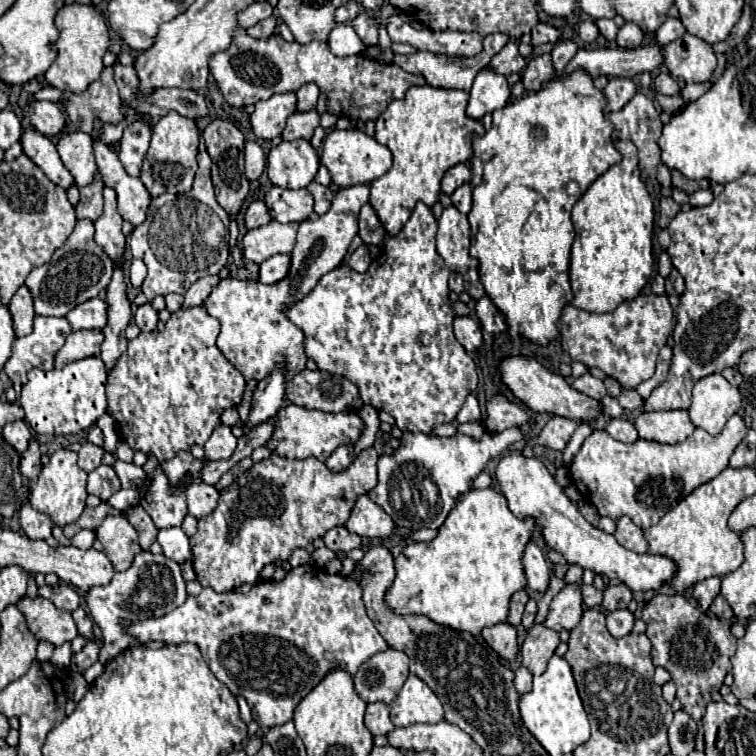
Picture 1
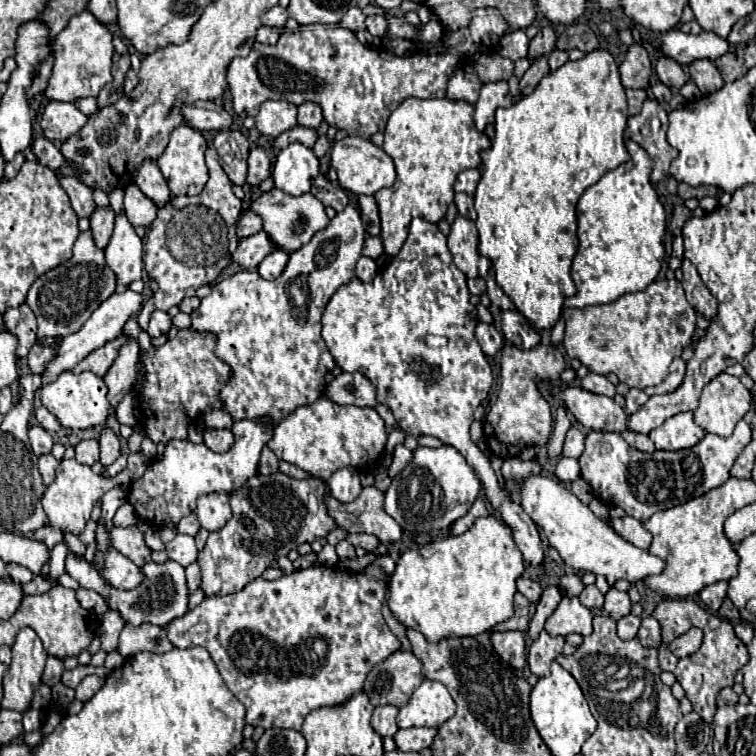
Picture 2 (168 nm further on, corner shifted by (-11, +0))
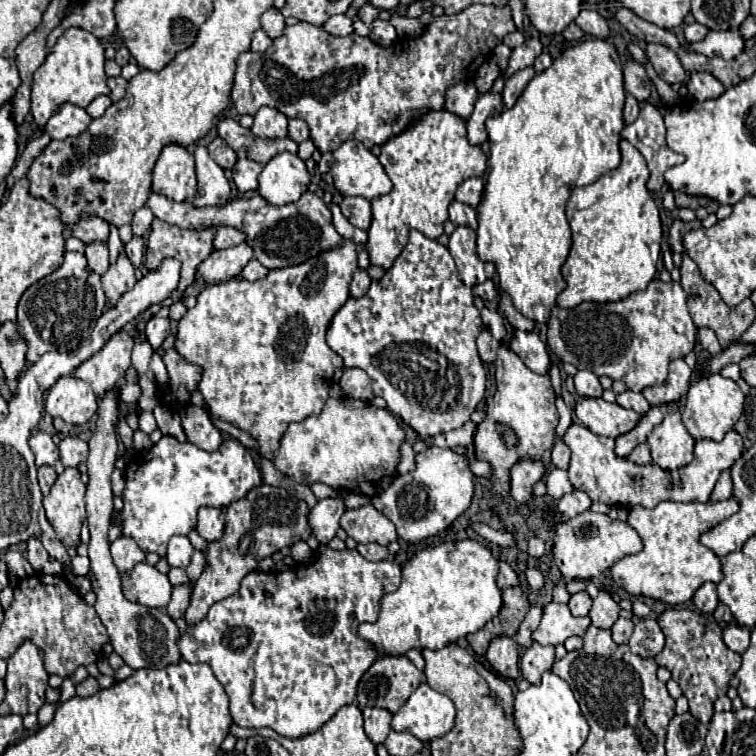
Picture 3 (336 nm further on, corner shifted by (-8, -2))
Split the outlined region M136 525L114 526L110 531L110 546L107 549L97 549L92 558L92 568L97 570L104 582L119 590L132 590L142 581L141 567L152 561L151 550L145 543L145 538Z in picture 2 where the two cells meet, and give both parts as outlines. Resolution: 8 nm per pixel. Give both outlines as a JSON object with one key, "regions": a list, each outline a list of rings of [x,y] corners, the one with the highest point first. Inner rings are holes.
{"regions":[[[[136,525],[114,526],[110,531],[110,546],[118,550],[135,564],[142,567],[152,561],[151,550]]],[[[113,546],[95,551],[92,568],[97,570],[104,582],[119,590],[132,590],[143,581],[141,567],[133,564]]]]}

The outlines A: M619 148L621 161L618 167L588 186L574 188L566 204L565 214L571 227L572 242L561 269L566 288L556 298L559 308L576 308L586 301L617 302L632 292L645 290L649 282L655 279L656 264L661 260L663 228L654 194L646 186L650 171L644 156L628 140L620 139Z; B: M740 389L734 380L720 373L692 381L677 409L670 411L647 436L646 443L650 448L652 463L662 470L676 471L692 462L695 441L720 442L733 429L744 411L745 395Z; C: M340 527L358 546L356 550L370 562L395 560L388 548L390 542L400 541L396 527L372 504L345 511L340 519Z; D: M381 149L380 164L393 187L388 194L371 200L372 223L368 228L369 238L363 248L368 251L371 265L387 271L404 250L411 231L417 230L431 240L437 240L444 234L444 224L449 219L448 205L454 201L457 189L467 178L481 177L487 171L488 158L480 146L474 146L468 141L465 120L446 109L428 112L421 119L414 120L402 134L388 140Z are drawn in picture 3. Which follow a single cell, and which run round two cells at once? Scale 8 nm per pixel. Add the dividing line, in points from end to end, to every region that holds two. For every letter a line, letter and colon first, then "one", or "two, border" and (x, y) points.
A: one
B: two, border (676, 409), (679, 411), (681, 422), (687, 433), (694, 441)
C: two, border (358, 544), (375, 542), (385, 547)
D: one

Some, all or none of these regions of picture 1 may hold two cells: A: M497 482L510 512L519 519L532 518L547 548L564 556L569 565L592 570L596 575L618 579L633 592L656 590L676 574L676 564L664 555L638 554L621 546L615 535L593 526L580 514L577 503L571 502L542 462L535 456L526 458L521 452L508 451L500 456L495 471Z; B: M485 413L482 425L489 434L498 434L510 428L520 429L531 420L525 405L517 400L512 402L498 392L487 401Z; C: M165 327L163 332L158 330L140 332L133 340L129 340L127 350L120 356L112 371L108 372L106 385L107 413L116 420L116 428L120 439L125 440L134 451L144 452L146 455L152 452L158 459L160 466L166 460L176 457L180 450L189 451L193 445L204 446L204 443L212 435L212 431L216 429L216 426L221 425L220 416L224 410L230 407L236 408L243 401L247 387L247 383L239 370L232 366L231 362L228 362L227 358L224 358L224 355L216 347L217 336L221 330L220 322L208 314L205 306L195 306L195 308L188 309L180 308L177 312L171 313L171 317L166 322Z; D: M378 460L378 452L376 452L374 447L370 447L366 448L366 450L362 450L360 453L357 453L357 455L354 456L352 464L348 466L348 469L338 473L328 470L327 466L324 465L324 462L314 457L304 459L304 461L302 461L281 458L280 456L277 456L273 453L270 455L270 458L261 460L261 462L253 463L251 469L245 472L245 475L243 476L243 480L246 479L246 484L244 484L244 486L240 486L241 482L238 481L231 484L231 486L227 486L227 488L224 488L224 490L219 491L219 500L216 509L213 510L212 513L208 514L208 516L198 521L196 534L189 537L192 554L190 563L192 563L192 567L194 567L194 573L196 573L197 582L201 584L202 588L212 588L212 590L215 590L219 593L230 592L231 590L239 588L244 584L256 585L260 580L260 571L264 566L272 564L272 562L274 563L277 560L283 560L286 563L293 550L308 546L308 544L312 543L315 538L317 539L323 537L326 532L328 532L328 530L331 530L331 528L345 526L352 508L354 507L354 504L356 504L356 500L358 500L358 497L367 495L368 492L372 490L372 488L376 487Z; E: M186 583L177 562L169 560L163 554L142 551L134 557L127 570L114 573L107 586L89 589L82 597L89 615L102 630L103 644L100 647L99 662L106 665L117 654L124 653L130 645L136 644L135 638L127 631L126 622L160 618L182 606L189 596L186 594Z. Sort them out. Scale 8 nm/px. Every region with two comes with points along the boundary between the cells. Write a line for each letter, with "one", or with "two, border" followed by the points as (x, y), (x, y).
A: one
B: one
C: one
D: one
E: one

